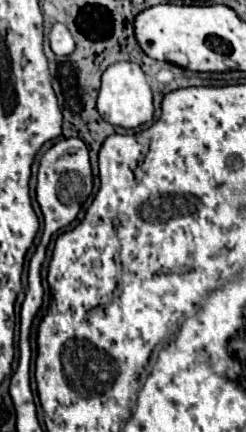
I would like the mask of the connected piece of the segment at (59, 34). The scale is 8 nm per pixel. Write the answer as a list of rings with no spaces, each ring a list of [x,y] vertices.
[[[54,24],[50,30],[50,48],[58,56],[66,56],[74,50],[74,38],[64,24]]]

